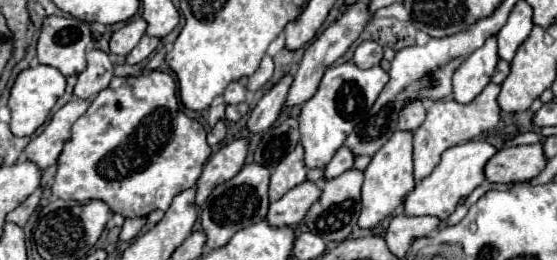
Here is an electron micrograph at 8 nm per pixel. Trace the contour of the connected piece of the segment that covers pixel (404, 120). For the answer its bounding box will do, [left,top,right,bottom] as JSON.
[398,101,426,133]

